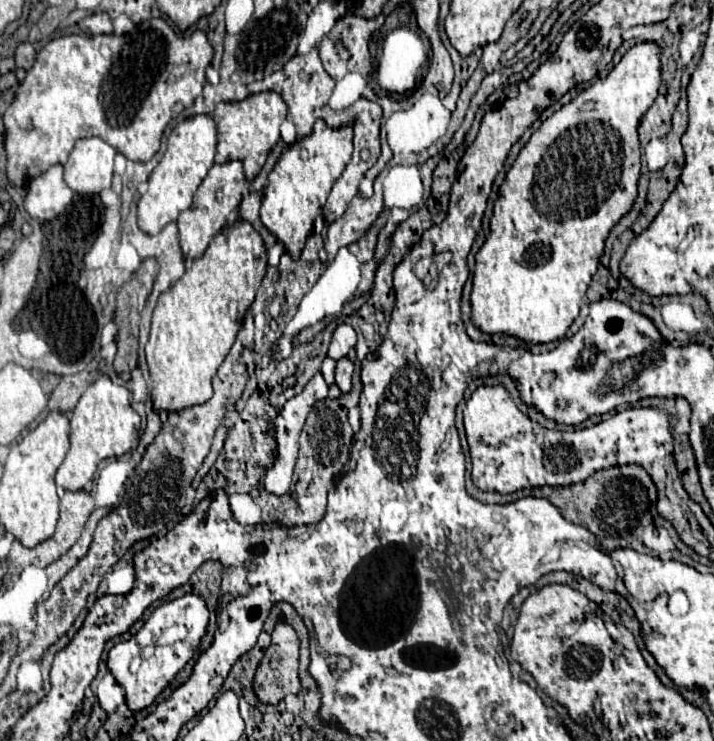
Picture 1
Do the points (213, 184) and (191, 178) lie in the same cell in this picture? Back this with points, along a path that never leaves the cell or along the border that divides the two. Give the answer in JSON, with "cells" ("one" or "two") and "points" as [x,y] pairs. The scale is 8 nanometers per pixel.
{"cells":"two","points":[[176,223],[177,218],[185,210],[191,208],[195,192],[197,192],[201,182],[207,177],[209,170],[211,170],[214,164]]}

